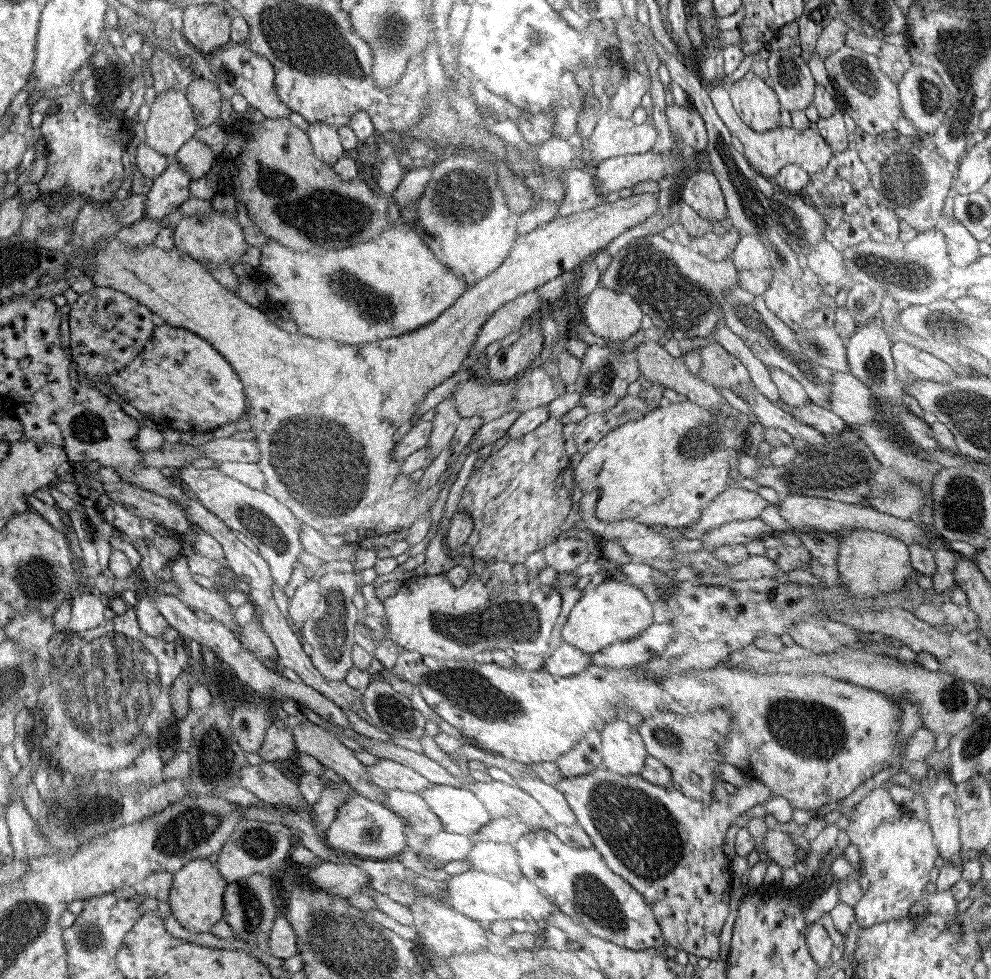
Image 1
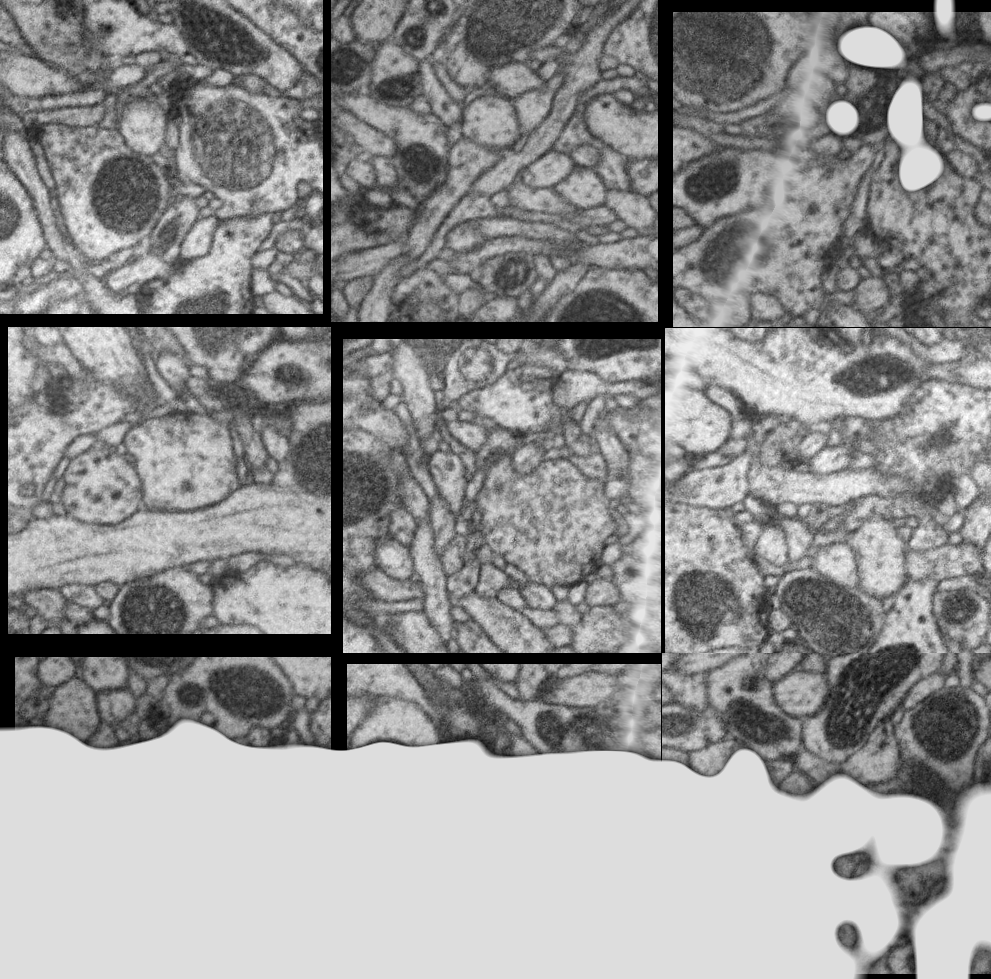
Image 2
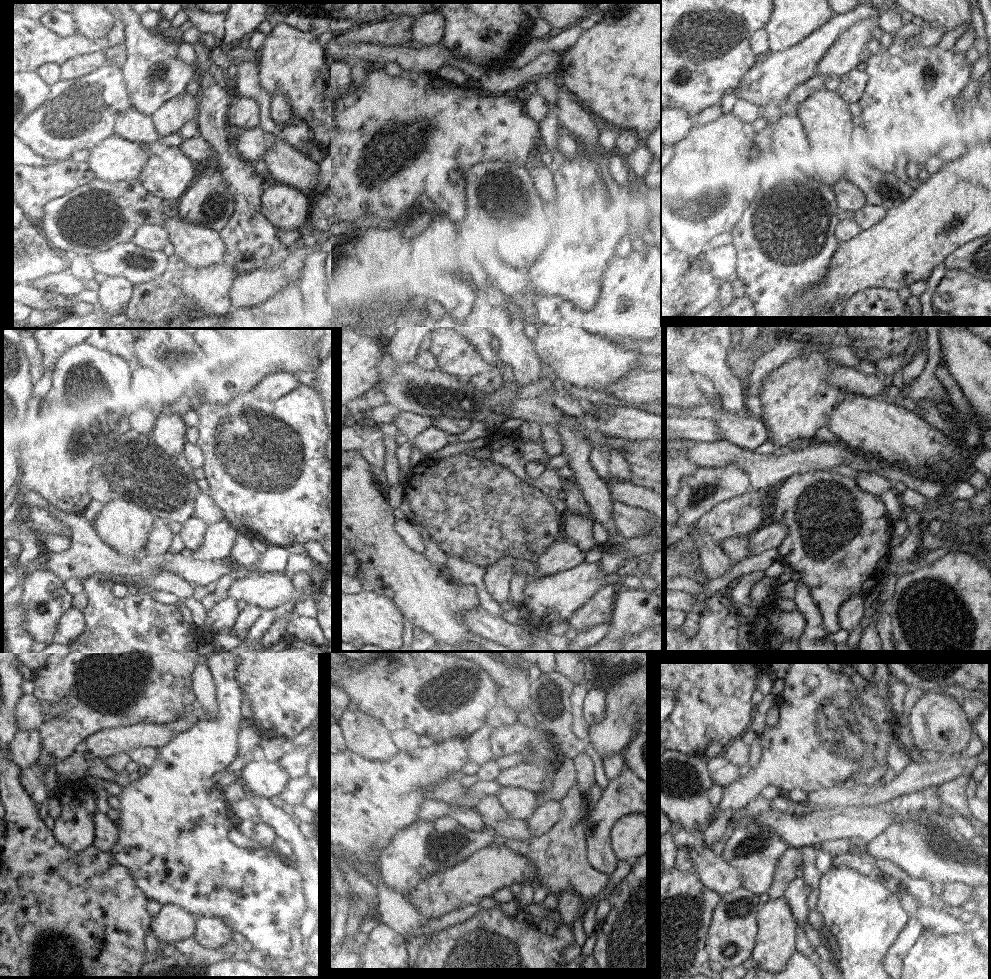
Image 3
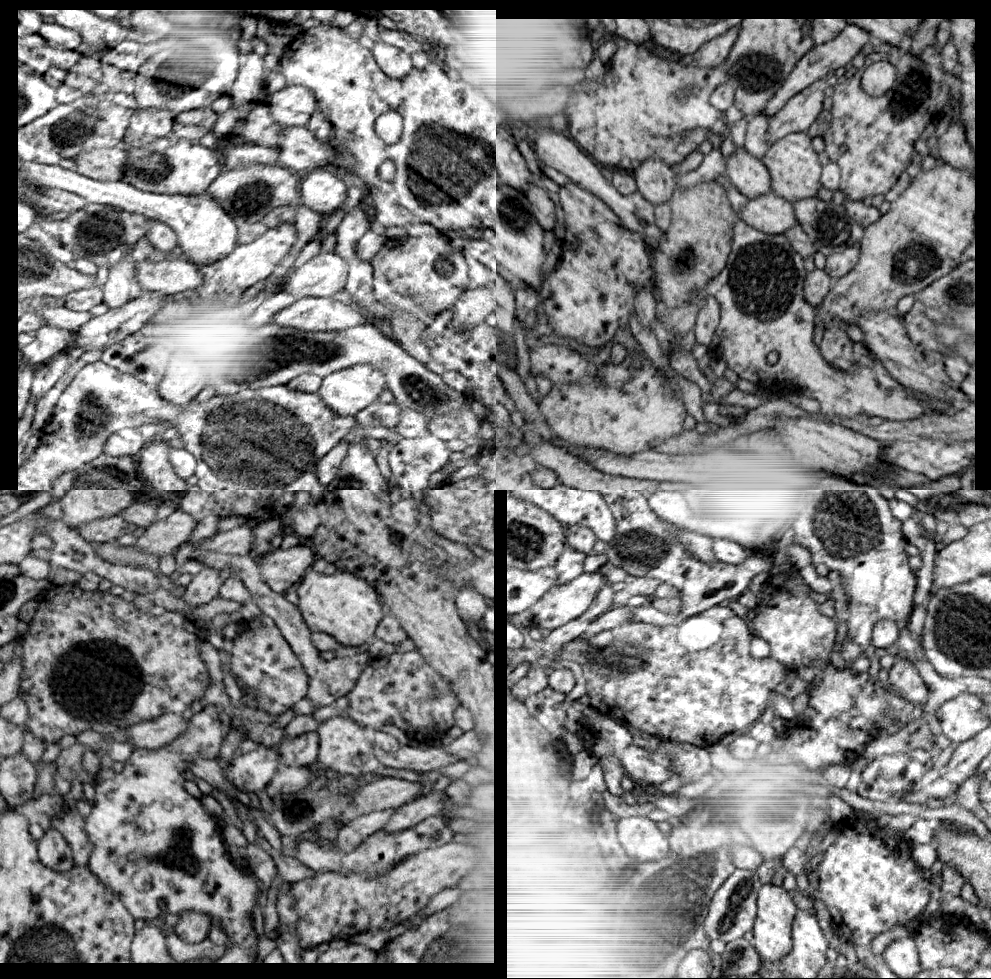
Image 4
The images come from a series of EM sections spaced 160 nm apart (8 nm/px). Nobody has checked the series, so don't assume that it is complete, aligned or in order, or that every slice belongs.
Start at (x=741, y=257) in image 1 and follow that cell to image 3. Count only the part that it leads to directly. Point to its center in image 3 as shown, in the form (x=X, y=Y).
(x=201, y=247)

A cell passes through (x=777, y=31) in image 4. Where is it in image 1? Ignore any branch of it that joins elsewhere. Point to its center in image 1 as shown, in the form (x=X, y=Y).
(x=207, y=28)

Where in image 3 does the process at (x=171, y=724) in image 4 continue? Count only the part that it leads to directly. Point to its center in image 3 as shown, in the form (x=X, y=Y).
(x=121, y=740)

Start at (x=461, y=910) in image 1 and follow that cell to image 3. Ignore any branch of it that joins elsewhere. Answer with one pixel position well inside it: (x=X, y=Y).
(x=500, y=867)

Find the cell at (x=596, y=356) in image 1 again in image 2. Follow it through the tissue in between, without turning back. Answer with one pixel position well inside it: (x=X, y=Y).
(x=601, y=630)

